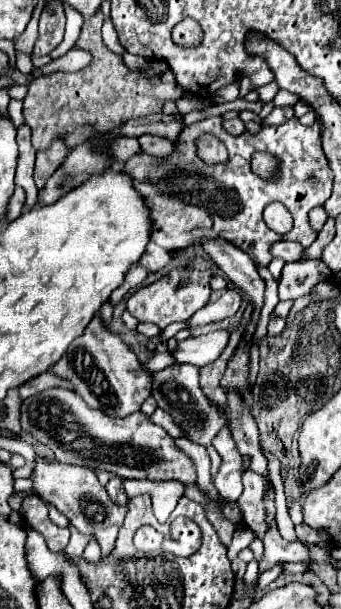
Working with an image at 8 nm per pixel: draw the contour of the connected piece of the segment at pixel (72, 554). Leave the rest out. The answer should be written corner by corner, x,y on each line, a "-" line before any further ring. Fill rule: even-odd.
68,524
68,530
70,530
70,542
68,542
68,548
64,548
62,554
68,560
78,560
82,556
82,550
86,548
86,544
88,544
90,538
86,538
84,534
80,534
72,524

